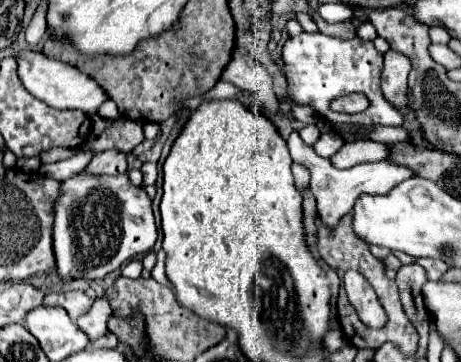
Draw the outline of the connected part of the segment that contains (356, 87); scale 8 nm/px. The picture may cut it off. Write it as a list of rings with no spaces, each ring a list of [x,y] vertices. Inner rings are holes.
[[[301,32],[297,36],[289,36],[283,46],[283,64],[287,76],[289,98],[297,104],[313,106],[319,116],[329,122],[349,122],[349,124],[383,124],[383,126],[401,126],[403,114],[395,110],[391,102],[383,100],[381,92],[381,70],[383,70],[383,54],[373,46],[373,42],[361,40],[359,36],[351,40],[333,38],[321,32]],[[363,92],[369,98],[369,108],[361,114],[343,114],[333,112],[331,100],[337,96]]]

